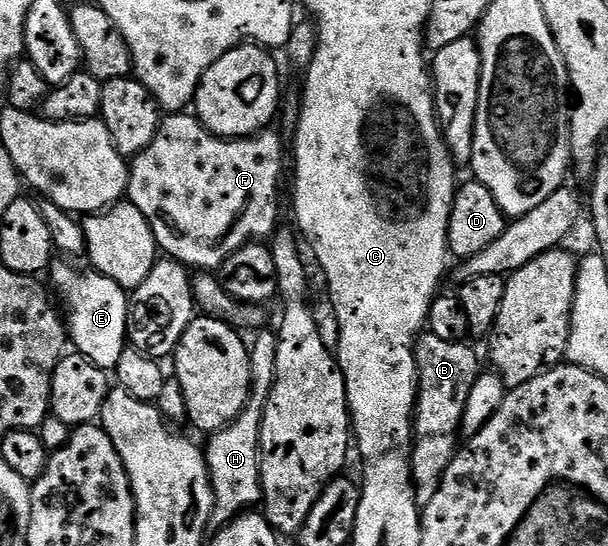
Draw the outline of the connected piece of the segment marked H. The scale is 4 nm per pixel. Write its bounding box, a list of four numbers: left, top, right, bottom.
[206,329,278,528]

